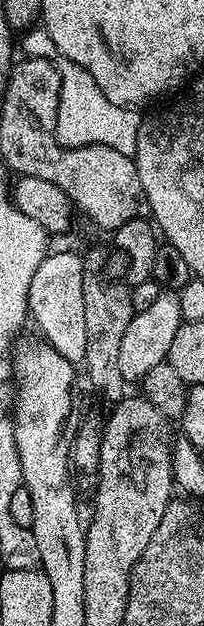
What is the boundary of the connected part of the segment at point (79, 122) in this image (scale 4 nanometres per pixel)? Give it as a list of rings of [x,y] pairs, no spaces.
[[[36,24],[22,35],[23,54],[28,58],[44,58],[57,68],[61,76],[61,96],[57,104],[57,128],[55,135],[62,146],[92,146],[101,144],[105,148],[117,148],[117,152],[134,155],[137,148],[137,132],[141,121],[138,109],[129,106],[118,106],[97,88],[97,80],[85,72],[73,60],[61,56],[57,52],[57,44],[53,44],[53,36],[41,24]]]

